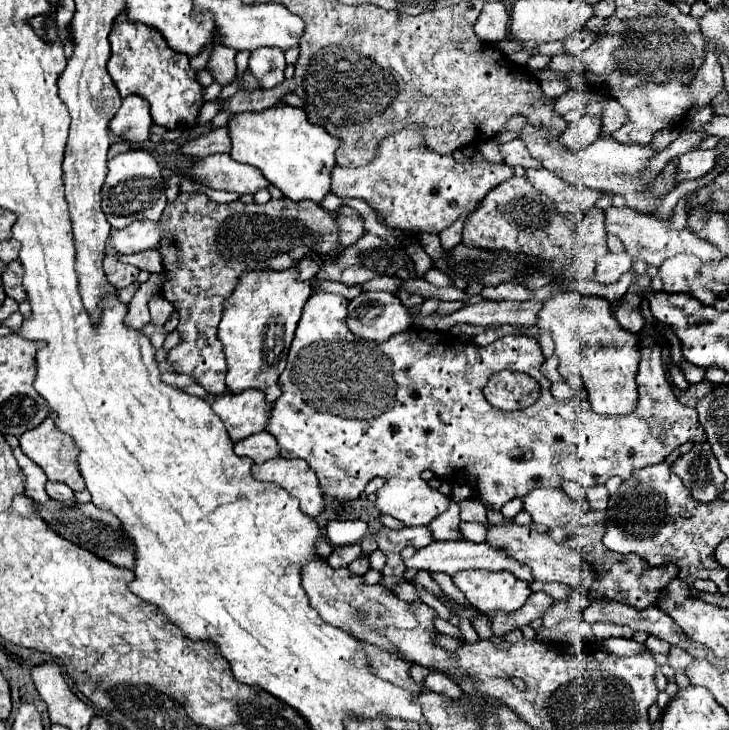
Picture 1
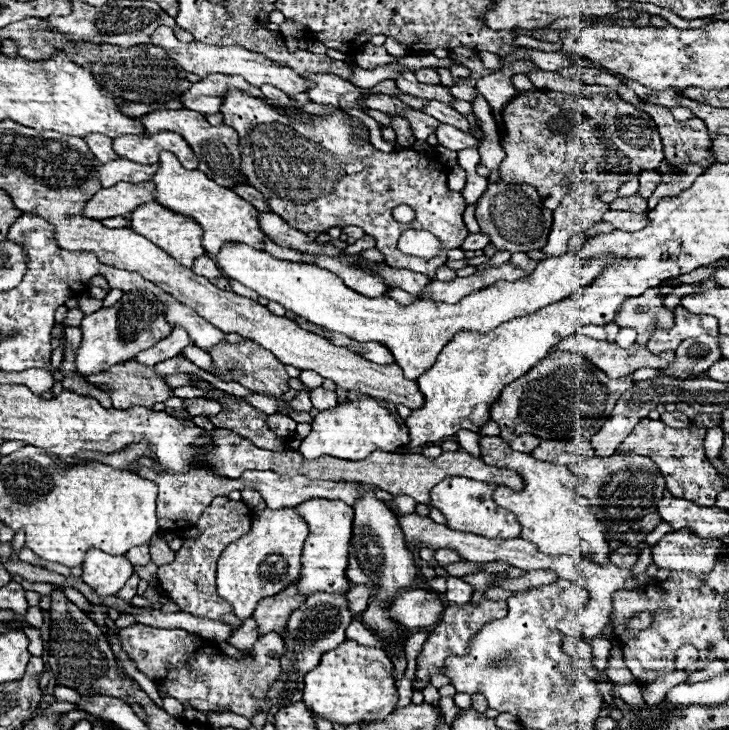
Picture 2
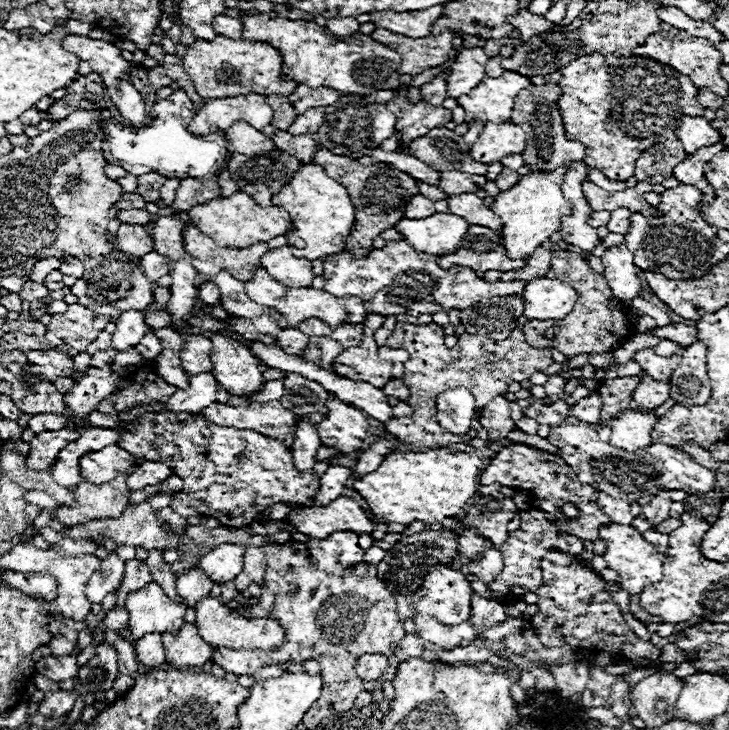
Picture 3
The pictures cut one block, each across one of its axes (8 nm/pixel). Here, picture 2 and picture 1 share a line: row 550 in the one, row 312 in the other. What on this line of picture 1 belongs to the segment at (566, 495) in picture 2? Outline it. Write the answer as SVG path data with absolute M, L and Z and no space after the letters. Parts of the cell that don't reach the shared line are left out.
M578 292L554 296L544 302L536 326L552 332L560 364L582 376L594 412L604 416L624 416L636 408L640 336L618 324L606 300L598 296L582 296Z

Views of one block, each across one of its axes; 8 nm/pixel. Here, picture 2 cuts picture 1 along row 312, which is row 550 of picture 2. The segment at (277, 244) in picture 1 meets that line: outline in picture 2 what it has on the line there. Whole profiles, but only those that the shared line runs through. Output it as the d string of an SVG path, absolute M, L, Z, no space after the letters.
M216 496L212 504L202 512L196 528L198 536L192 540L184 540L182 548L176 552L176 560L172 564L158 568L158 584L164 590L166 596L170 596L182 612L188 612L192 616L216 620L222 624L228 624L232 628L240 628L242 620L236 620L232 616L232 608L220 600L216 592L216 562L222 554L222 548L226 548L230 542L238 540L250 530L252 522L252 508L248 508L244 502L232 502L226 496Z

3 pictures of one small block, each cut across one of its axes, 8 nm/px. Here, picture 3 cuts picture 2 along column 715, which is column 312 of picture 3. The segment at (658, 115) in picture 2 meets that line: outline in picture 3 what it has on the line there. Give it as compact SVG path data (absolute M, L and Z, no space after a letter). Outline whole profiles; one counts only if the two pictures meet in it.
M318 144L318 148L316 148L312 164L324 166L326 174L330 178L334 178L338 184L342 184L346 188L348 196L352 198L352 204L354 204L354 210L356 210L356 222L354 222L352 232L346 240L346 250L356 254L356 258L362 258L364 254L368 254L372 250L372 240L376 236L380 236L382 230L392 228L392 224L404 216L406 200L410 196L418 194L416 180L410 174L400 172L398 168L394 168L390 164L384 164L384 162L378 162L374 166L362 166L354 158L332 154L322 144Z

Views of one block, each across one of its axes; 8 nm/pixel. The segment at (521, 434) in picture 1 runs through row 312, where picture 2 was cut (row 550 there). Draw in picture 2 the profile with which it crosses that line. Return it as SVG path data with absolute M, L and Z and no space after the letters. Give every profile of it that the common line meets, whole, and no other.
M308 500L304 504L298 504L296 510L304 520L308 522L310 534L308 540L304 542L302 550L302 570L298 578L298 592L300 594L318 594L318 592L328 592L328 594L344 594L350 588L350 582L346 578L346 566L348 566L348 542L352 536L352 520L354 520L354 510L352 506L340 502L340 500Z

